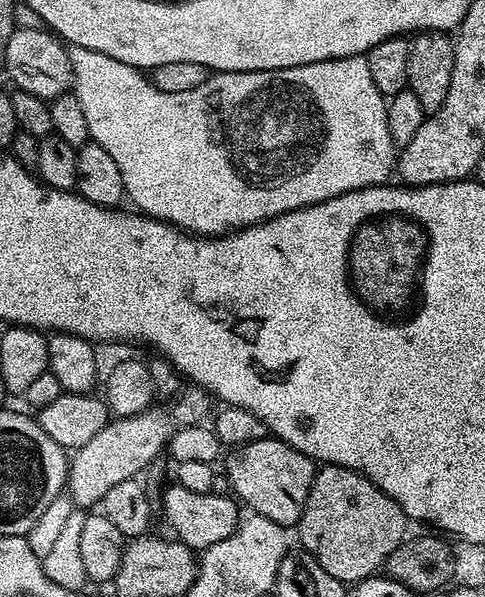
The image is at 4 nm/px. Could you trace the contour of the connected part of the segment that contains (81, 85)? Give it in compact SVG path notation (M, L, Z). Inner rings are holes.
M68 46L68 63L72 69L72 84L71 89L76 95L78 104L82 104L82 113L86 116L86 128L91 141L96 142L102 148L106 148L106 152L114 160L114 164L118 164L118 172L122 172L122 184L124 185L124 193L127 201L133 202L135 209L139 213L146 214L150 218L160 218L164 222L170 222L174 226L180 227L181 230L186 230L190 234L197 236L219 236L227 234L233 230L240 229L241 226L253 226L256 222L264 222L267 218L273 218L279 214L285 214L287 210L297 210L303 206L310 204L318 204L322 200L330 200L334 196L342 196L351 190L358 188L366 188L367 186L378 186L389 181L388 178L393 177L394 163L398 157L397 147L392 144L390 136L390 128L388 121L384 115L386 109L386 99L382 92L378 92L378 87L374 85L374 79L370 76L370 64L367 57L362 54L355 54L349 58L335 58L334 60L322 60L314 64L302 64L294 68L282 68L281 70L226 70L223 72L213 73L205 80L198 88L190 88L190 92L162 92L152 82L151 77L145 76L136 67L126 64L122 60L114 60L114 56L106 56L102 52L94 52L90 48L78 48L77 46Z

